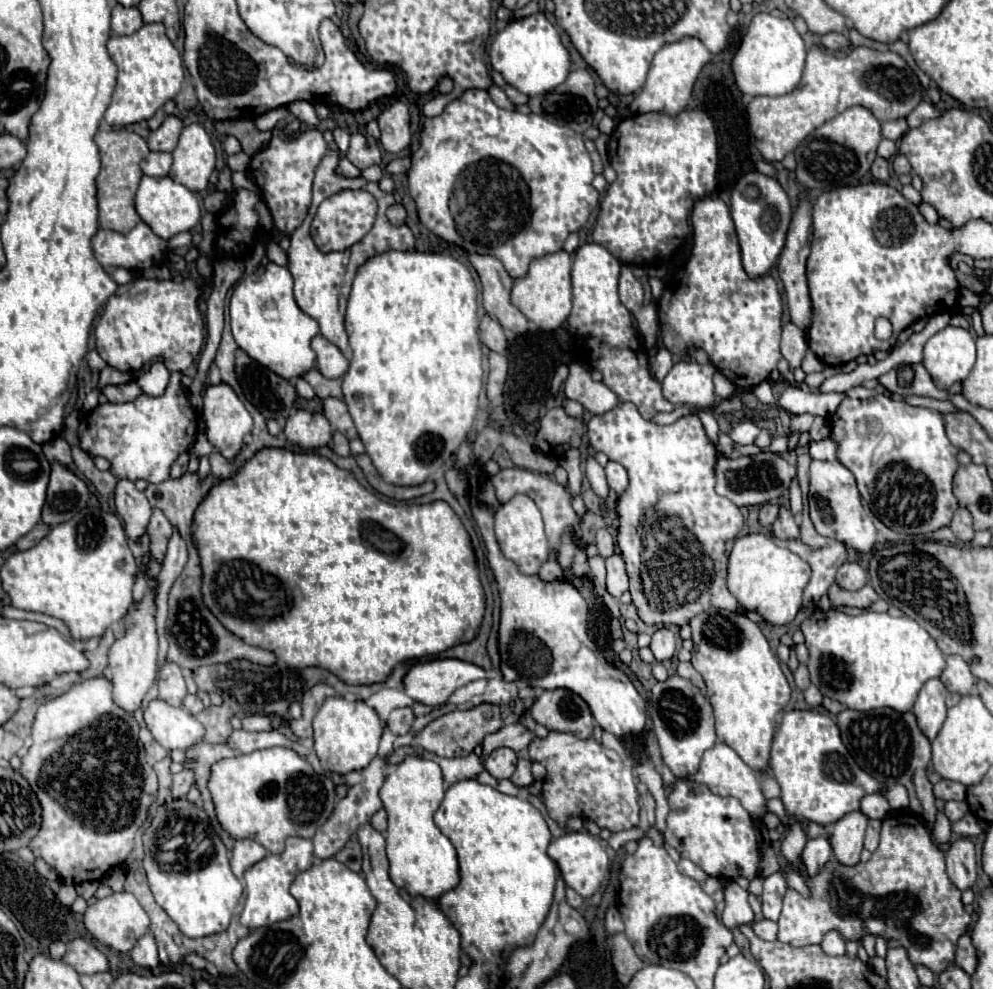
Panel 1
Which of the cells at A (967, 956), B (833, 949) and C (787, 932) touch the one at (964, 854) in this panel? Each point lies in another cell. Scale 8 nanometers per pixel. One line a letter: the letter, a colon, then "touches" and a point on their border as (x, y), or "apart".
A: apart
B: apart
C: touches (948, 874)

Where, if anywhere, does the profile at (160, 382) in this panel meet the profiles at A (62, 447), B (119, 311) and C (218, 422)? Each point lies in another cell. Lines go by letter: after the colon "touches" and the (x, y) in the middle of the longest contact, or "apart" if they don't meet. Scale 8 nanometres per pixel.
A: apart
B: touches (152, 364)
C: apart

